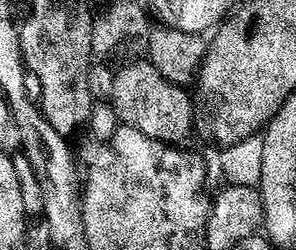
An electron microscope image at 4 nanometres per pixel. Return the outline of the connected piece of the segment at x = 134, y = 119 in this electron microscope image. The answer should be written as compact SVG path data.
M146 59L137 60L115 72L113 94L109 101L118 119L133 130L141 130L163 144L183 146L191 136L191 127L197 124L197 108L186 87L169 82Z

